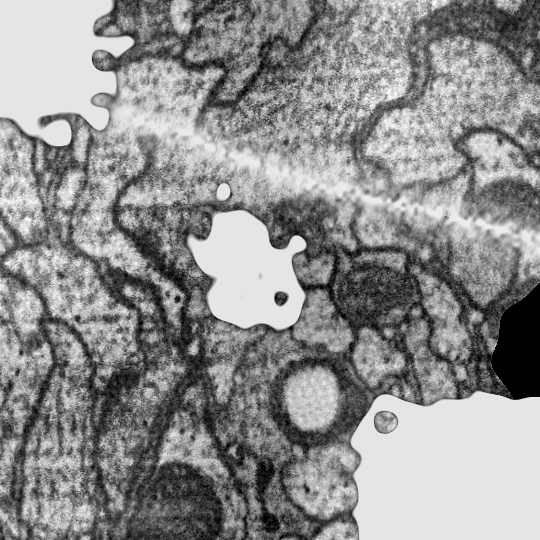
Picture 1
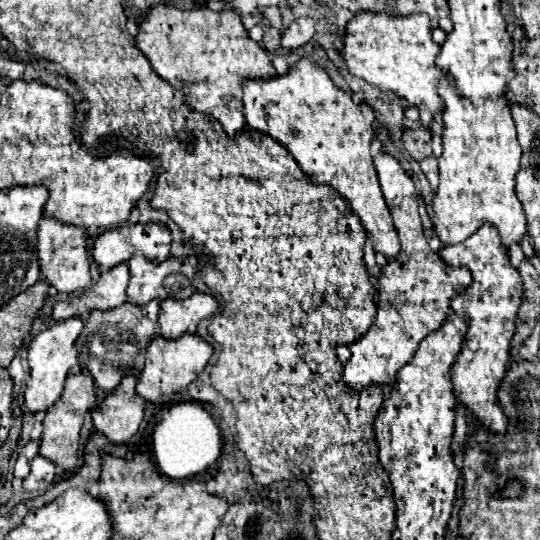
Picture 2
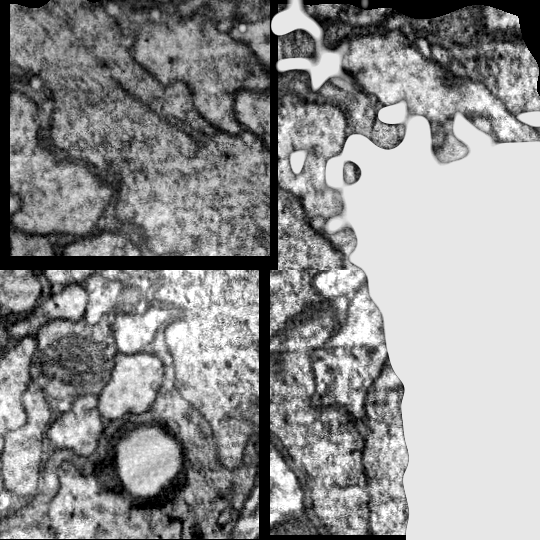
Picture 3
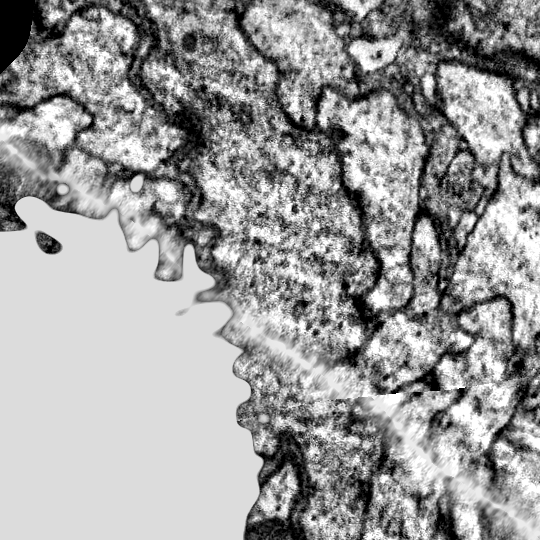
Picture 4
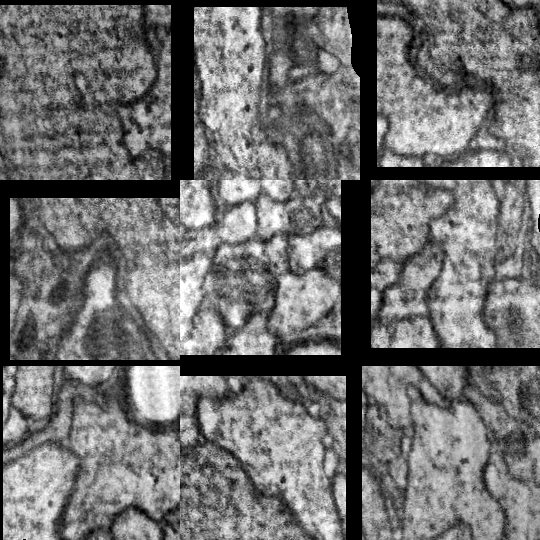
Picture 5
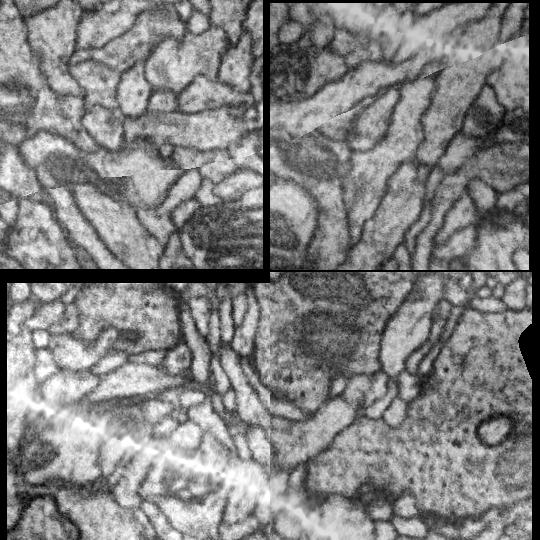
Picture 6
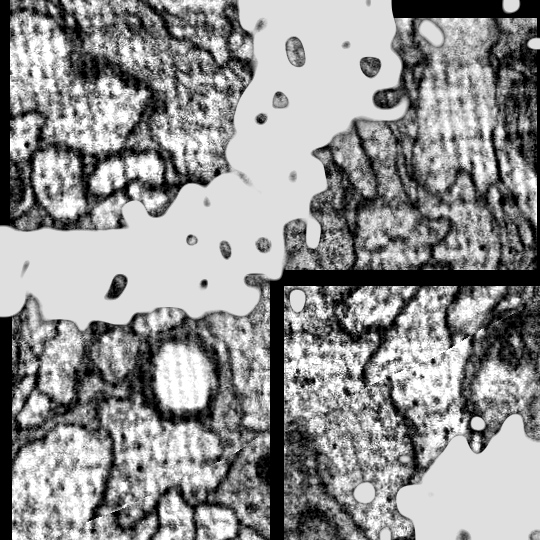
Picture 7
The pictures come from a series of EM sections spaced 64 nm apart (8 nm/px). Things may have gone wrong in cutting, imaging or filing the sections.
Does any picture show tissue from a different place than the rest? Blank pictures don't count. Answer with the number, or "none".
6

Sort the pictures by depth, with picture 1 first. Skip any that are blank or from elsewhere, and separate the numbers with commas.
1, 3, 4, 5, 2, 7

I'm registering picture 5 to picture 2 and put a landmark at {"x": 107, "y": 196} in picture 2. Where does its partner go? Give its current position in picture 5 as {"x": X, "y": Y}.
{"x": 451, "y": 123}

